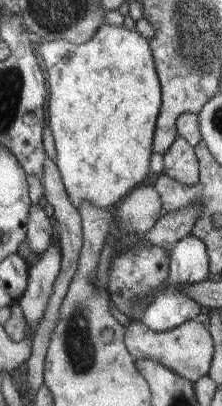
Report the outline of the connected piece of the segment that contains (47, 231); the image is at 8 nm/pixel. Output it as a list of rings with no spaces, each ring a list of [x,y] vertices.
[[[39,205],[31,206],[27,229],[27,246],[29,246],[29,252],[31,252],[31,260],[33,260],[33,262],[28,263],[31,266],[36,265],[39,256],[49,248],[53,236],[49,217]]]

